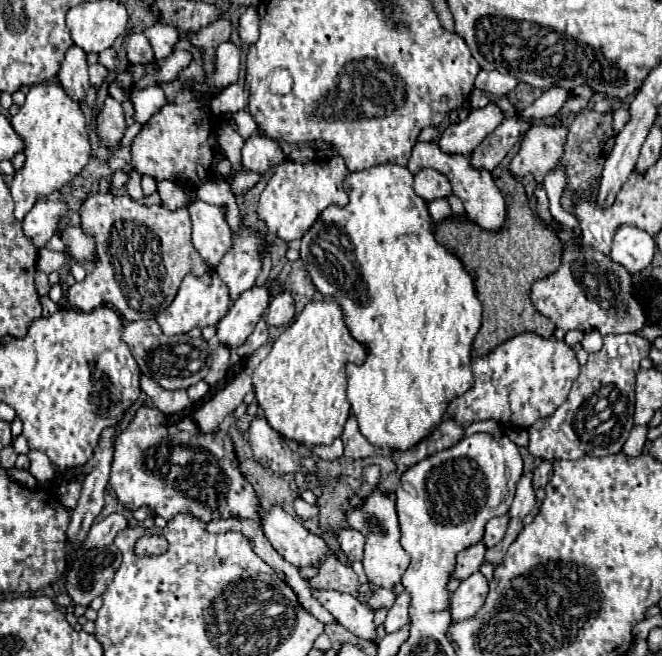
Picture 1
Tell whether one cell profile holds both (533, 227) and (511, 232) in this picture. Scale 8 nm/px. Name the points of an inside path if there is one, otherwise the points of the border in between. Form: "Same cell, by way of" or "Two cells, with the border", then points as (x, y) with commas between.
Same cell, by way of (522, 229)

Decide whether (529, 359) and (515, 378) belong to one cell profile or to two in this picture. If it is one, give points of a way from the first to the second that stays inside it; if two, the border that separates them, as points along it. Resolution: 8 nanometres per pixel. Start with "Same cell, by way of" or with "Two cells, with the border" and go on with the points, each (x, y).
Same cell, by way of (520, 367)

